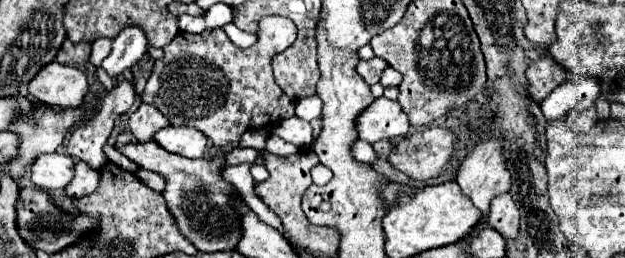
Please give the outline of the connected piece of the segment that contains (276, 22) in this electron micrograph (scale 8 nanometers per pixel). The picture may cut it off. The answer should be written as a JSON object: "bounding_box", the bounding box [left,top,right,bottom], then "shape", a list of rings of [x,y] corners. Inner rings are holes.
{"bounding_box":[140,17,296,147],"shape":[[[264,17],[258,25],[258,41],[248,49],[236,47],[222,29],[206,29],[198,35],[178,33],[174,43],[164,47],[164,57],[154,61],[154,69],[140,101],[160,109],[170,125],[196,127],[212,139],[214,147],[232,147],[248,129],[268,129],[294,115],[294,101],[276,85],[272,73],[272,57],[292,45],[294,39],[296,27],[288,17]]]}

